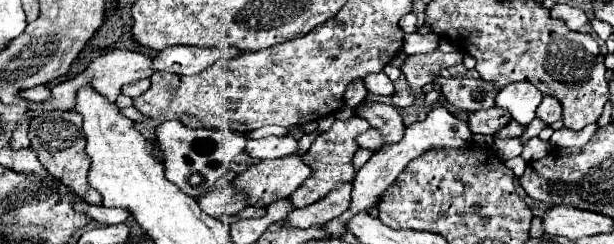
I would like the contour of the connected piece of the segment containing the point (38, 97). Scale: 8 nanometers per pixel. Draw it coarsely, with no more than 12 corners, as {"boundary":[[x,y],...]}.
{"boundary":[[48,85],[24,91],[24,99],[44,103],[52,97]]}

